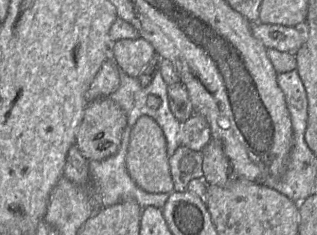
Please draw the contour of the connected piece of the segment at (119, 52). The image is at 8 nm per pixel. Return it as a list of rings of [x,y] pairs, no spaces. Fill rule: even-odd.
[[[143,38],[121,39],[114,43],[112,56],[118,68],[137,78],[154,56],[153,46]]]

